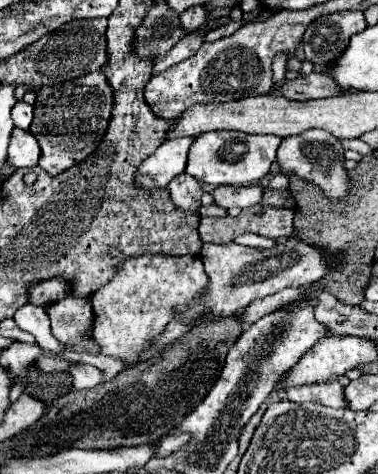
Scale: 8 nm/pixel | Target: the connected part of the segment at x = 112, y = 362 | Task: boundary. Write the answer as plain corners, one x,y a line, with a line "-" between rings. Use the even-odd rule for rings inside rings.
65,351
64,353
61,352
60,355
73,363
90,364
100,369
104,374
101,383
110,381
124,369
122,361
115,357
103,355
102,353
91,355
87,353

